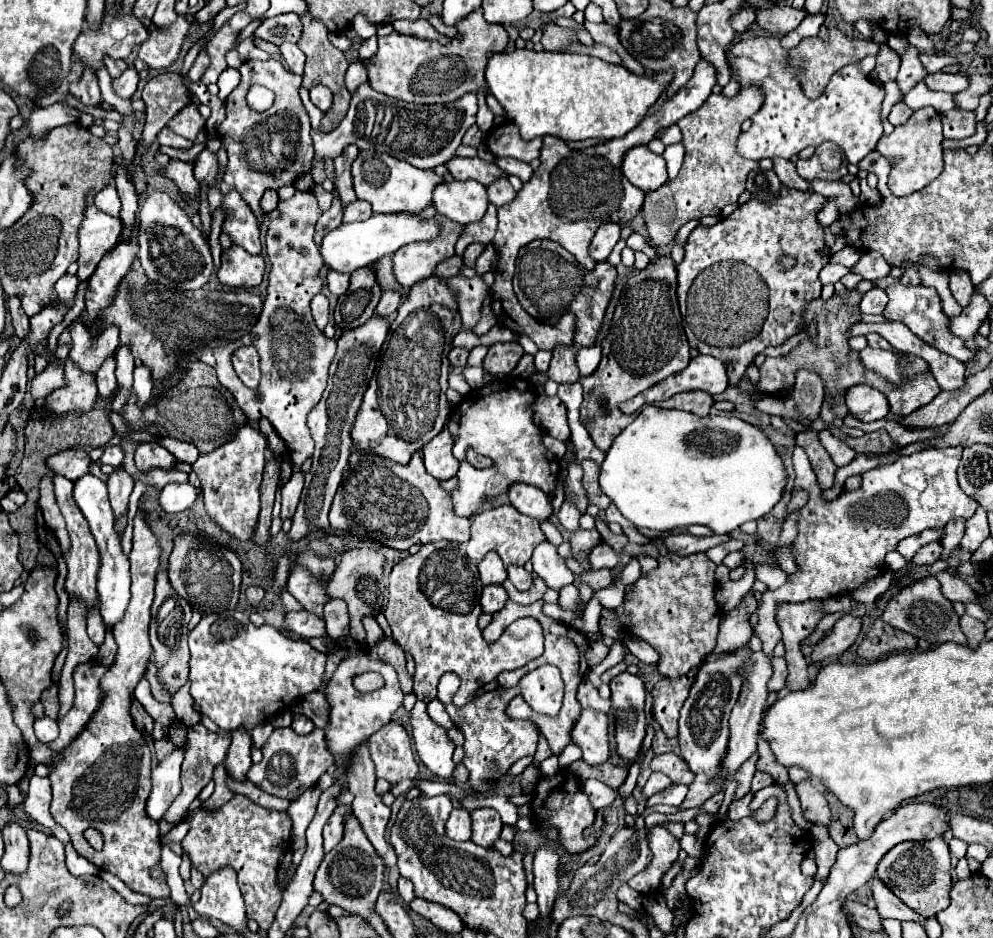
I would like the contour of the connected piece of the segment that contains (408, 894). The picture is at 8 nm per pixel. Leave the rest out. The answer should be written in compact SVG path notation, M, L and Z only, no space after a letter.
M399 877L397 891L399 891L399 895L401 895L401 899L403 899L405 903L411 903L411 901L415 899L415 895L413 895L413 883L411 883L409 879L403 879L403 877Z

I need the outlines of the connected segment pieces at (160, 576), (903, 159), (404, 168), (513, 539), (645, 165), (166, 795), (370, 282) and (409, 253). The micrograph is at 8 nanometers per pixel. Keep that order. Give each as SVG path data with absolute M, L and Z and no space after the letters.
M157 571L155 583L155 601L151 607L151 643L153 643L154 661L158 668L157 677L171 691L171 695L187 681L189 675L189 647L187 647L187 623L191 617L191 605L183 601L167 579L167 571Z
M933 107L917 109L907 123L895 127L895 131L877 143L877 151L891 163L889 189L893 195L911 195L925 185L929 185L943 171L943 133L941 133L941 113Z
M363 153L353 163L353 183L357 199L369 201L373 205L373 213L397 213L397 211L411 211L421 213L431 205L431 193L435 185L439 185L443 177L439 177L433 169L417 169L407 161L399 161L387 153L377 157L365 157Z
M501 505L489 511L481 511L473 517L471 539L467 543L467 557L479 563L489 551L495 551L499 553L505 565L525 565L531 559L533 549L543 541L547 541L547 537L541 531L537 519L521 515L513 505Z
M633 147L623 159L625 177L641 191L655 191L667 183L667 165L661 155L649 151L649 147Z
M175 749L152 769L152 789L147 799L147 815L155 821L163 819L165 811L181 791L181 781L179 781L181 761L183 761L183 751Z
M359 269L351 275L349 289L339 297L333 311L335 327L355 329L373 317L373 311L381 299L381 287L377 285L375 271Z
M443 215L441 219L441 233L435 241L429 243L411 243L407 247L401 247L393 255L393 275L395 281L401 283L403 287L411 287L413 283L427 279L427 275L433 275L435 267L451 257L455 251L455 241L459 239L463 227L459 223L447 221Z

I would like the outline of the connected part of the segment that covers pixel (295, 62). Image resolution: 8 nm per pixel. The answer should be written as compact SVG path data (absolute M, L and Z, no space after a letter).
M283 43L281 45L281 55L287 61L289 69L297 75L303 75L303 63L305 63L305 55L303 51L295 45L295 43Z

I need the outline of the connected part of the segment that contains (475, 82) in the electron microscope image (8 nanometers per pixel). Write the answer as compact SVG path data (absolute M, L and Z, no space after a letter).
M477 9L463 21L455 23L459 37L449 39L447 45L439 41L417 39L411 35L401 35L393 31L387 37L379 37L379 51L359 63L365 65L369 75L369 85L389 97L409 101L409 103L449 103L465 93L485 91L485 67L491 53L503 53L507 47L507 31L503 25L487 23L483 11Z

